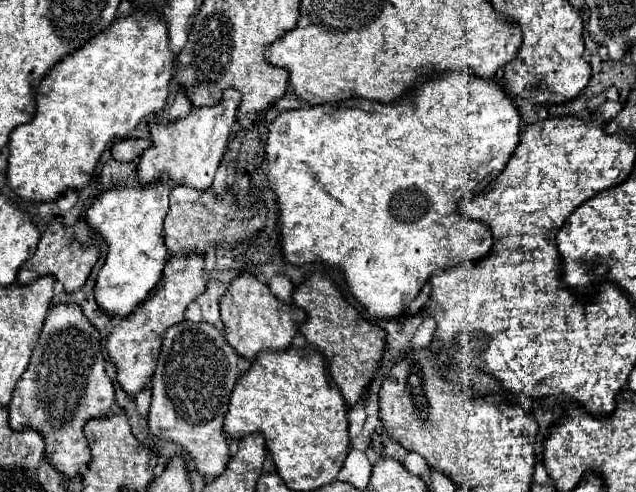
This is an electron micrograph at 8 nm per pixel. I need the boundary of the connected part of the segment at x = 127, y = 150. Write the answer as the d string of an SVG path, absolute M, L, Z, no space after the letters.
M124 138L114 142L114 146L110 148L112 158L118 162L138 162L138 158L142 156L142 152L150 146L150 140L144 138Z

